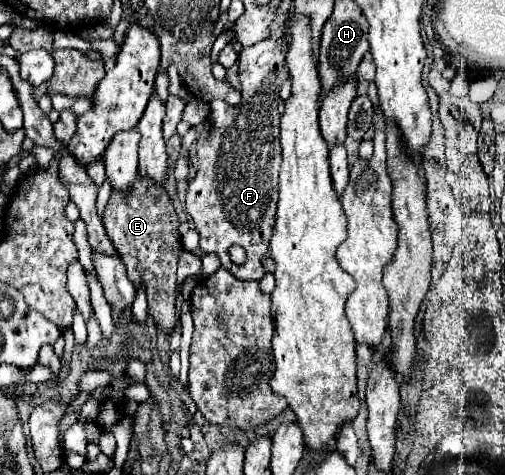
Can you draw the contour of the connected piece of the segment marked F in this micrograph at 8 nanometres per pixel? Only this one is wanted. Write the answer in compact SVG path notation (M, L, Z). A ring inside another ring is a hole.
M266 39L266 41L260 41L252 47L246 47L242 49L240 53L240 83L242 83L242 103L238 107L230 107L230 105L224 105L222 101L212 101L212 109L210 109L210 115L208 115L208 123L210 125L204 125L204 129L200 131L198 135L198 173L196 177L188 183L188 193L186 193L186 209L194 221L194 229L200 233L200 249L204 253L216 253L222 261L222 267L226 271L230 271L236 279L240 281L260 281L264 277L264 269L262 269L262 255L268 255L268 239L270 239L270 233L272 233L272 225L274 225L274 215L276 215L276 203L278 203L278 169L280 169L280 161L282 161L282 153L280 153L280 141L278 141L278 133L280 133L280 111L278 107L274 107L274 99L278 99L278 91L280 91L280 85L288 79L288 67L286 67L286 61L284 61L284 53L286 53L286 39L280 39L280 41L272 41L272 39ZM230 245L242 245L248 253L248 259L242 267L236 267L230 257L228 257L228 247Z

